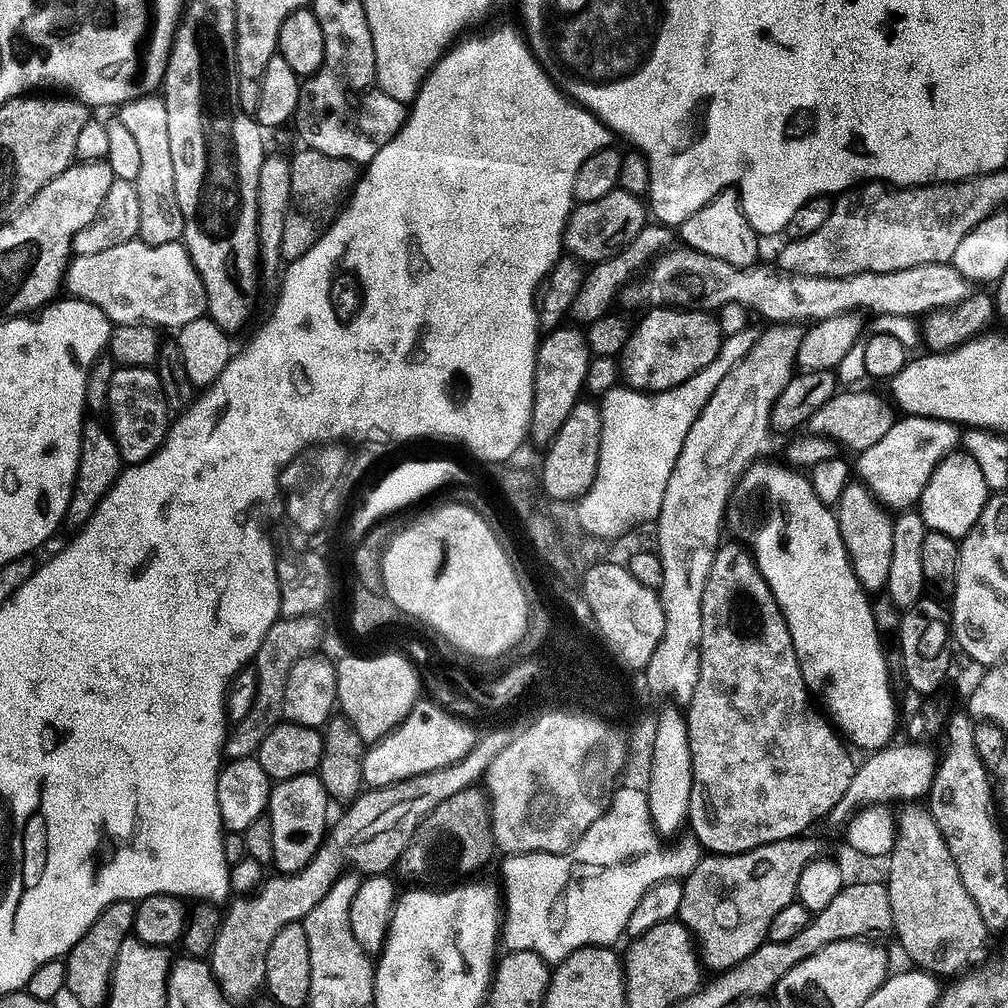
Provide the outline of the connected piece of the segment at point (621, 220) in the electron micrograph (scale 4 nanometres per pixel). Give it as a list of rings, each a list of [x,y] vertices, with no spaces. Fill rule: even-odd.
[[[621,190],[607,194],[598,202],[576,204],[564,231],[567,255],[584,266],[606,263],[627,250],[650,224],[650,208],[641,197]]]

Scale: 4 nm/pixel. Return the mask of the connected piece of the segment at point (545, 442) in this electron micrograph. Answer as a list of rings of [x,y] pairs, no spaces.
[[[561,326],[541,339],[540,348],[536,352],[534,406],[530,429],[531,443],[536,443],[540,450],[547,449],[554,438],[558,438],[558,430],[566,426],[566,418],[570,418],[570,414],[574,414],[574,406],[581,403],[586,392],[586,372],[590,370],[593,359],[592,352],[588,349],[588,337],[579,327]]]

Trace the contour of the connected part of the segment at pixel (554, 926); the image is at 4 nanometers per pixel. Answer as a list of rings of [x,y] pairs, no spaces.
[[[624,787],[617,789],[615,795],[612,796],[608,811],[569,852],[564,852],[561,856],[535,852],[534,854],[522,854],[521,856],[508,856],[505,859],[504,884],[502,883],[502,940],[508,952],[533,952],[541,956],[550,966],[559,966],[564,963],[566,958],[570,958],[570,954],[574,954],[583,948],[612,948],[616,946],[620,939],[625,939],[630,914],[634,914],[634,910],[638,910],[638,902],[642,902],[644,895],[654,885],[659,884],[662,880],[685,880],[697,868],[704,852],[702,848],[698,847],[695,839],[687,838],[688,840],[682,841],[677,848],[664,850],[662,844],[664,842],[660,839],[651,818],[647,791],[641,787],[640,789]]]

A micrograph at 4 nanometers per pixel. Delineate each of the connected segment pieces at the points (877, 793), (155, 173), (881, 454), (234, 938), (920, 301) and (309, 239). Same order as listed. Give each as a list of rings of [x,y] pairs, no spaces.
[[[923,743],[904,744],[901,748],[889,746],[881,752],[871,753],[865,764],[861,763],[856,769],[854,782],[850,782],[850,790],[838,806],[834,806],[831,823],[847,825],[857,812],[873,806],[892,806],[895,800],[903,802],[920,802],[931,793],[932,783],[938,767],[937,753],[923,748]]]
[[[152,94],[137,97],[121,107],[118,118],[133,135],[141,152],[141,173],[135,182],[141,203],[139,239],[152,246],[179,243],[183,239],[185,218],[178,203],[174,158],[171,156],[170,118],[165,102]]]
[[[904,416],[897,419],[890,434],[886,434],[878,446],[870,446],[870,450],[859,453],[855,471],[885,508],[896,514],[907,512],[919,505],[930,478],[942,461],[961,447],[960,432],[957,425],[947,424],[945,420]]]
[[[492,732],[481,739],[462,762],[449,768],[434,770],[418,778],[410,778],[394,787],[371,789],[361,793],[349,805],[347,812],[333,825],[323,847],[320,848],[311,865],[301,873],[282,874],[265,881],[260,891],[251,896],[233,899],[223,913],[223,924],[217,942],[210,955],[212,973],[220,984],[224,995],[233,1005],[240,1006],[252,1000],[265,987],[267,978],[267,954],[270,946],[282,930],[291,924],[301,923],[326,898],[340,877],[344,866],[350,866],[359,875],[383,876],[391,873],[400,863],[406,850],[412,845],[418,826],[442,802],[462,794],[462,790],[477,787],[487,777],[488,768],[506,750],[510,736],[504,732]]]
[[[678,247],[677,252],[665,251],[647,269],[646,275],[639,281],[638,288],[629,287],[626,297],[632,304],[648,304],[652,308],[683,308],[685,310],[703,310],[715,313],[716,308],[728,308],[737,304],[740,308],[749,308],[760,316],[772,320],[773,325],[782,324],[799,325],[800,320],[819,322],[834,319],[835,316],[851,314],[867,314],[873,312],[877,318],[886,316],[903,316],[905,318],[923,318],[932,312],[943,308],[953,308],[973,295],[974,288],[970,281],[963,276],[952,264],[931,264],[930,266],[914,266],[914,270],[898,270],[894,274],[862,274],[841,280],[827,280],[813,276],[780,275],[777,271],[771,272],[763,266],[753,268],[735,268],[726,261],[708,257],[706,254],[695,252],[692,248]]]
[[[300,150],[292,160],[292,201],[290,214],[286,214],[286,230],[282,237],[282,254],[285,261],[302,258],[328,233],[328,227],[348,207],[353,192],[362,175],[361,169],[342,158],[330,158],[325,154]]]

